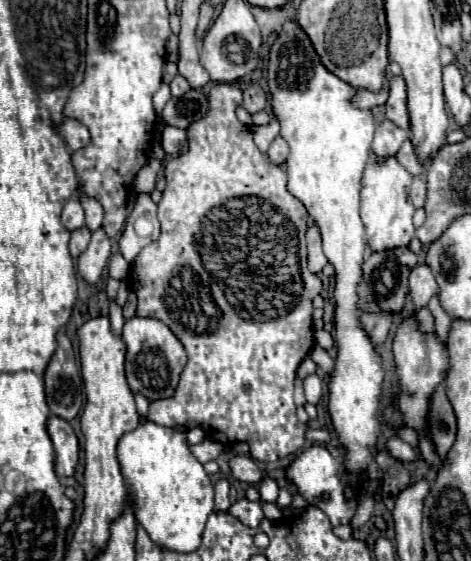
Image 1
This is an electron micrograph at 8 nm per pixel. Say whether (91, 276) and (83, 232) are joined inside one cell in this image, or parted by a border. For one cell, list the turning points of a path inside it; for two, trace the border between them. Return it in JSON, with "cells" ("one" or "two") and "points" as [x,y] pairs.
{"cells":"two","points":[[76,261],[77,258],[80,256],[80,253],[83,253],[88,248],[88,245],[91,241],[92,232]]}

